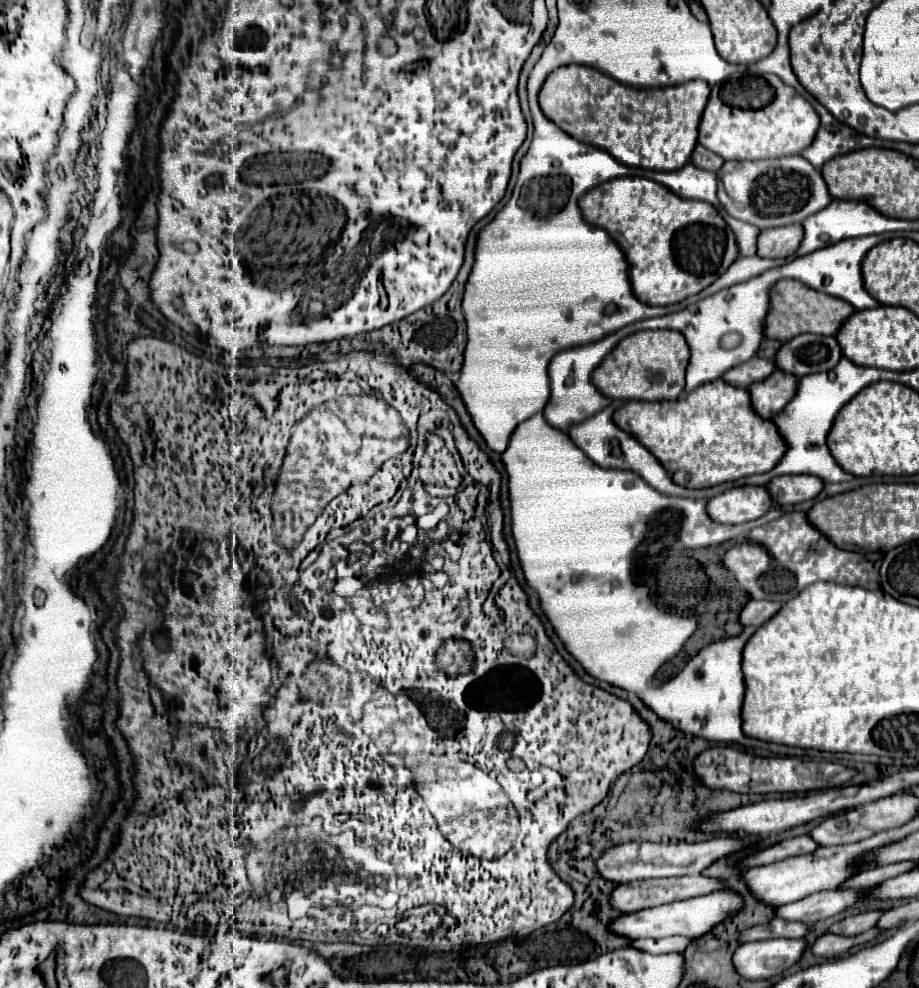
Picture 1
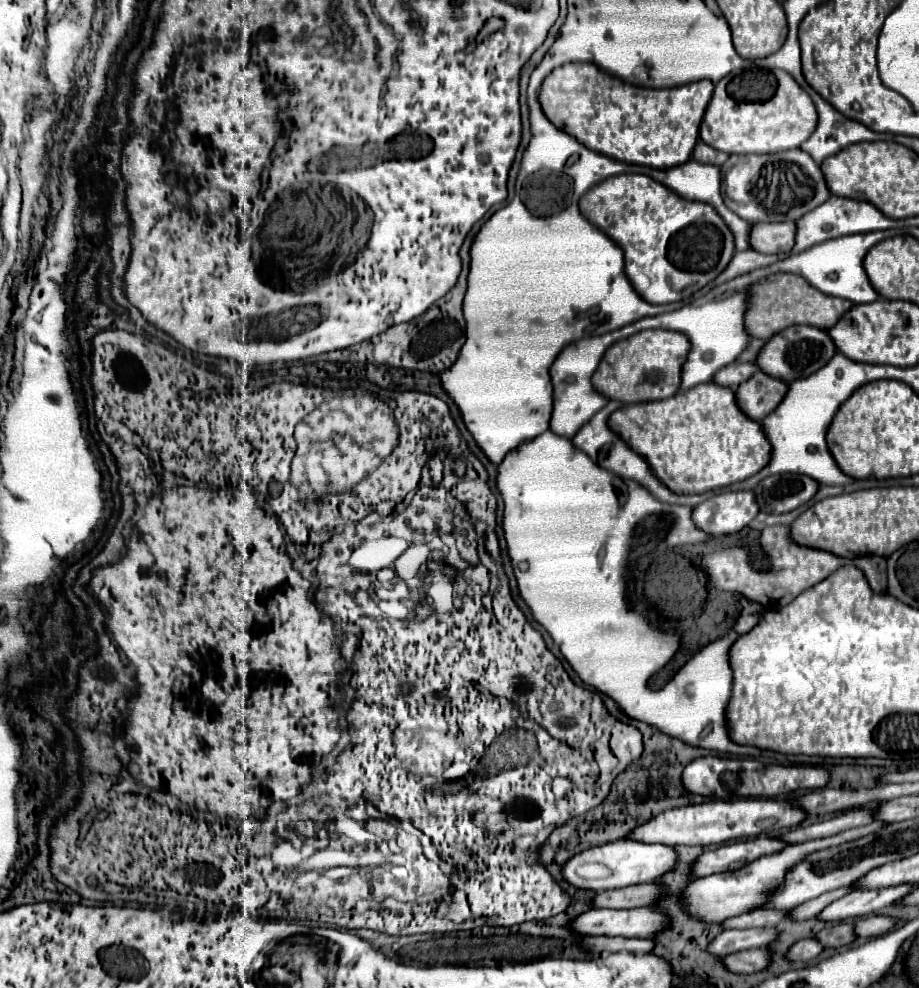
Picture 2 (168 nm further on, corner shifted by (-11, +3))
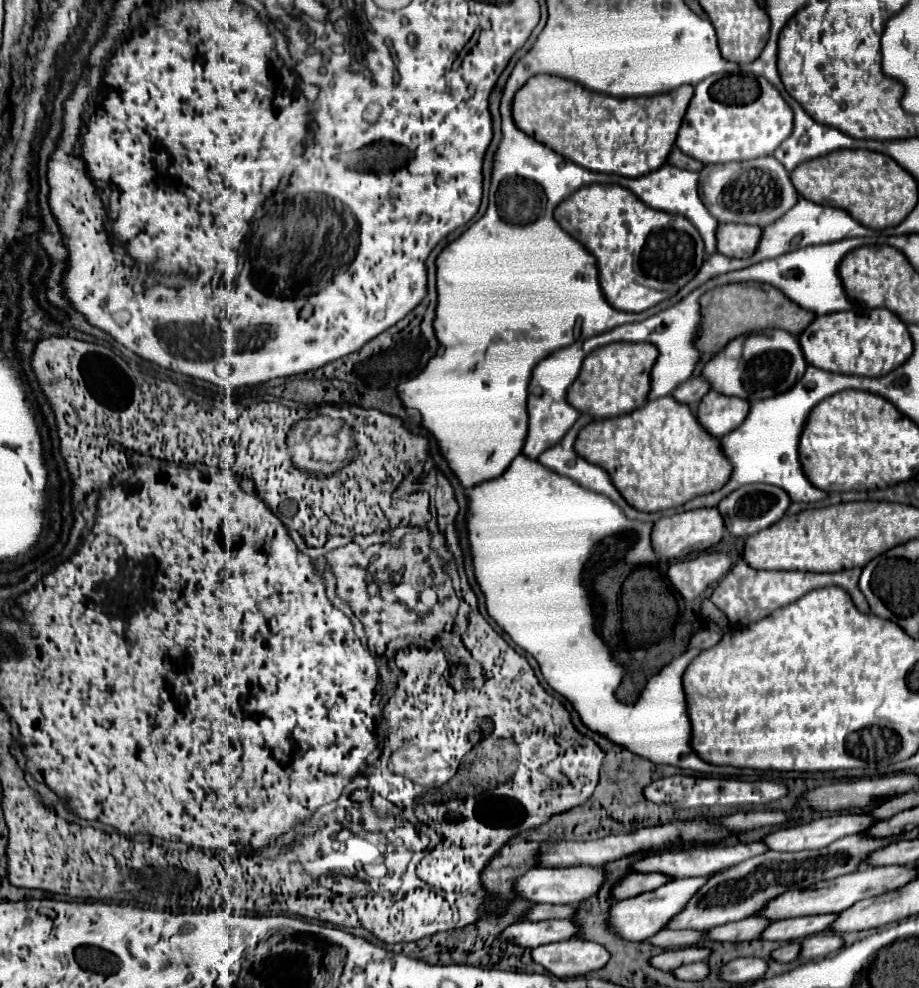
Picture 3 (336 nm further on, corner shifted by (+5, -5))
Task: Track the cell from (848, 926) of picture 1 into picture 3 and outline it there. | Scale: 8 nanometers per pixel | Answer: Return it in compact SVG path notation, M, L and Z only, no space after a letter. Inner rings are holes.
M792 941L792 943L782 945L780 949L776 949L776 951L772 953L772 959L774 959L774 961L782 961L782 963L800 959L800 941Z

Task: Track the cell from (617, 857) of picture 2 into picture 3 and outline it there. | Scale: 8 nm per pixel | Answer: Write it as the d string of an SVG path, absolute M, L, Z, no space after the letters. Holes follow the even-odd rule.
M574 865L574 867L536 867L526 875L518 877L516 891L532 903L580 903L592 893L598 893L606 881L606 869L602 865Z

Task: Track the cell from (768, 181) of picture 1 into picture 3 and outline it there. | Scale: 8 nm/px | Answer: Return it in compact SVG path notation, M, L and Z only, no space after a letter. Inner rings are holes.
M758 157L752 161L712 165L702 179L704 205L720 223L744 223L768 227L778 221L792 205L798 203L798 193L788 171L774 157Z

